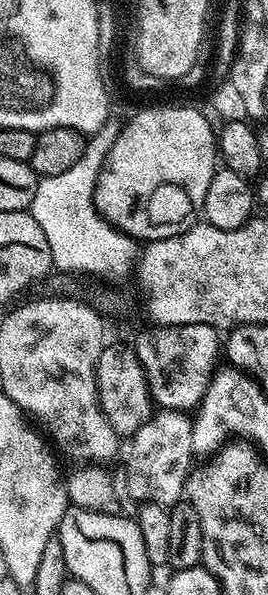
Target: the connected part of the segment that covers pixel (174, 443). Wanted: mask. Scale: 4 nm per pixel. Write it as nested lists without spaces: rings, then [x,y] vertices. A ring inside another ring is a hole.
[[[158,410],[151,415],[148,422],[144,422],[144,426],[140,426],[140,430],[136,430],[136,434],[129,441],[130,457],[126,460],[126,488],[124,484],[124,492],[134,499],[138,504],[155,504],[161,508],[171,509],[175,504],[183,499],[186,490],[186,480],[190,477],[192,471],[192,463],[195,459],[192,450],[192,426],[193,419],[185,412],[173,412]]]

